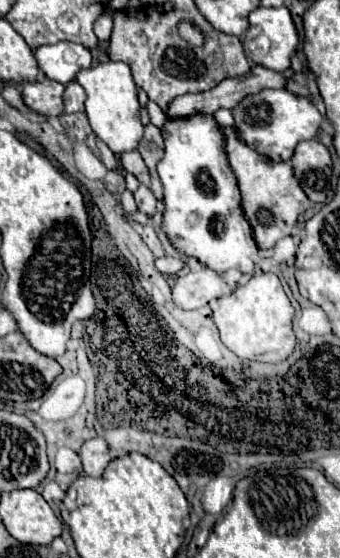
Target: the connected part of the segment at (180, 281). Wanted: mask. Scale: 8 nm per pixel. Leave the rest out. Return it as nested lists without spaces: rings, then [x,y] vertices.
[[[202,267],[200,271],[190,271],[176,279],[172,299],[182,309],[198,309],[208,305],[208,301],[230,293],[230,285],[216,271]]]

